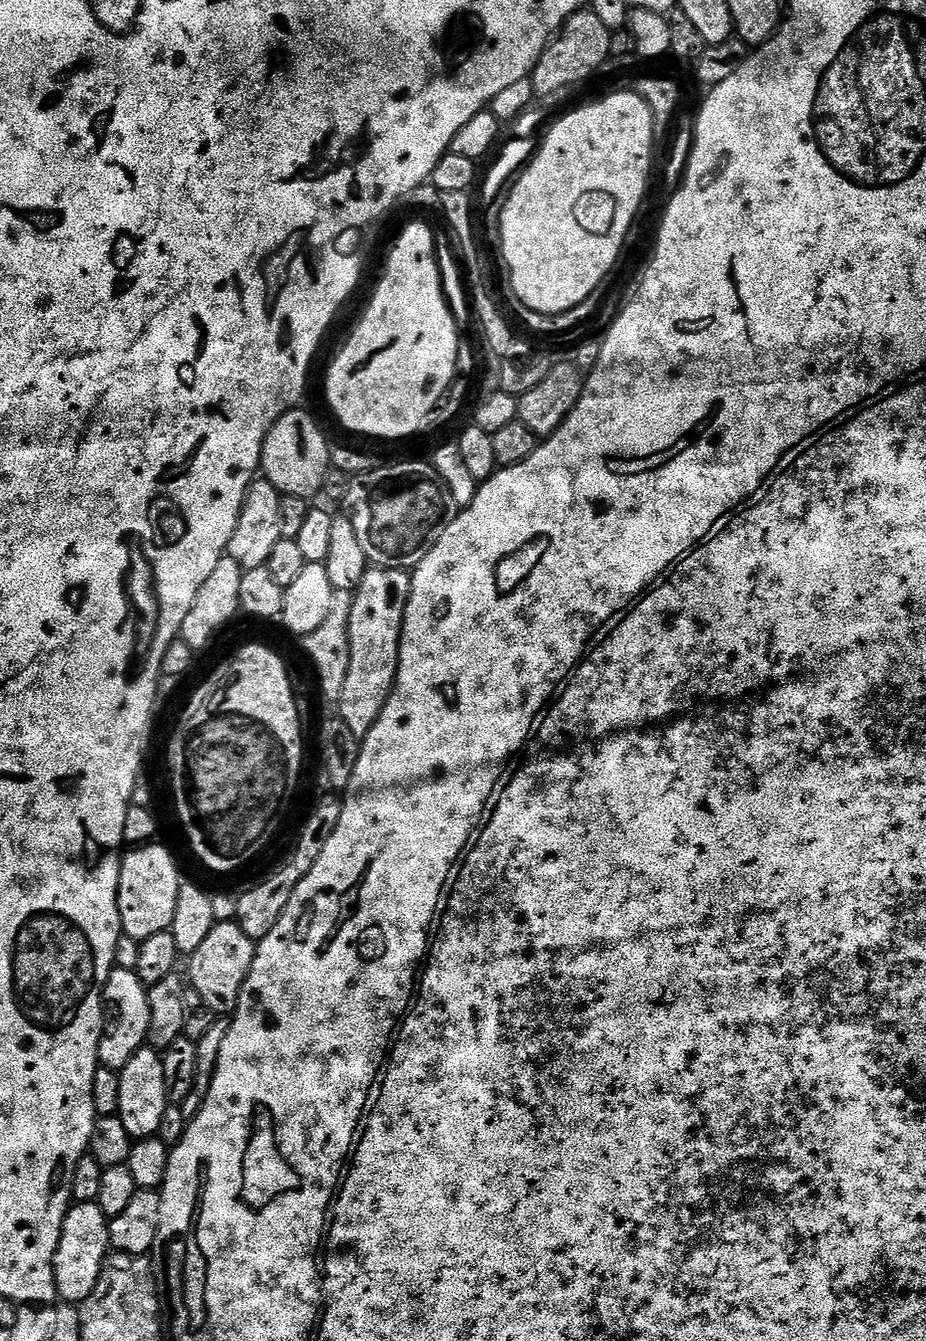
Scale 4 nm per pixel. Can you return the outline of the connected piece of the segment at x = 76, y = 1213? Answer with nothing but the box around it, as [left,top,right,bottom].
[52,1203,110,1303]

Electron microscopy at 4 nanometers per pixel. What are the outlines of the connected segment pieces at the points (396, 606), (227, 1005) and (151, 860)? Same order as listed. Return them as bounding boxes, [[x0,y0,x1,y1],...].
[[338,566,412,738],[186,922,257,1018],[118,842,182,941]]

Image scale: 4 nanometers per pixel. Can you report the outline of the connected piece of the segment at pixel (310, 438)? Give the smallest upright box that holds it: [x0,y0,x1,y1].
[263,410,330,496]

